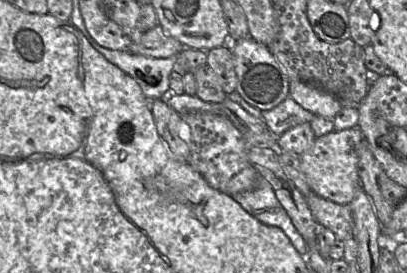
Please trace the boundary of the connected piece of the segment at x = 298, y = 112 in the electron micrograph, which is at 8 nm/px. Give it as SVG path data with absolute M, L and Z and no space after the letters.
M290 96L273 109L261 112L266 125L275 136L282 135L298 124L310 123L314 118L313 113L304 109Z

